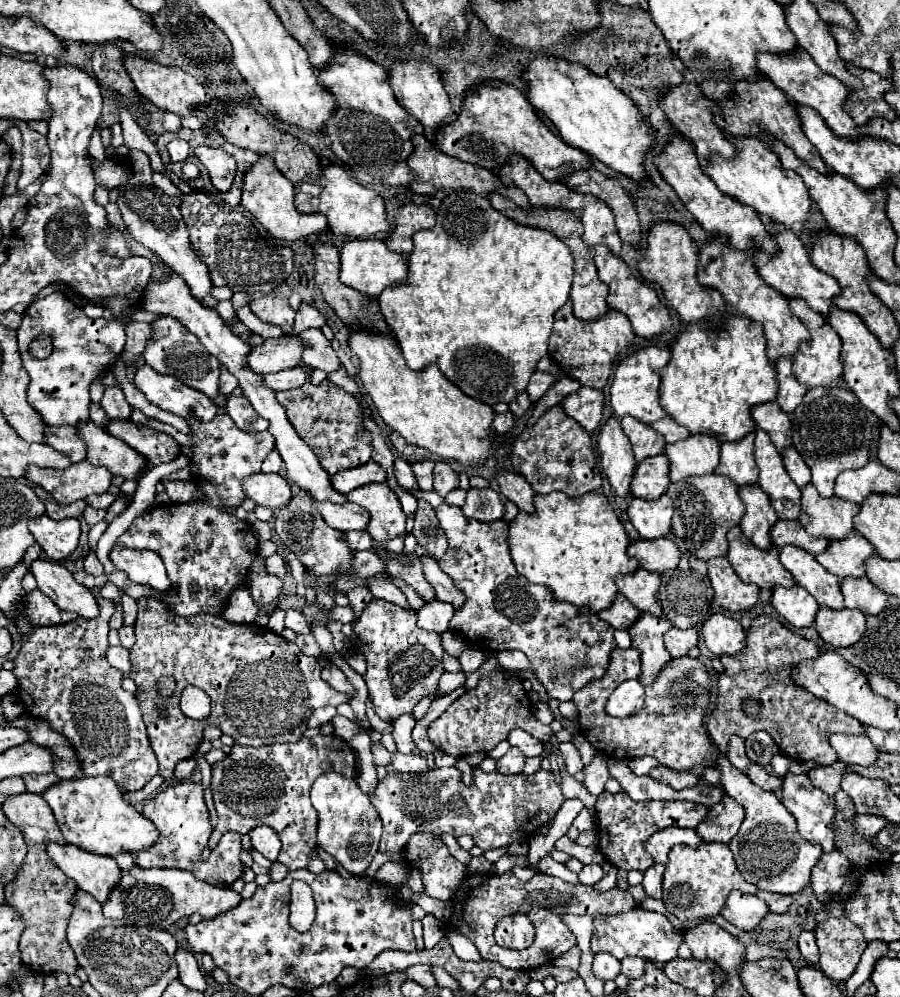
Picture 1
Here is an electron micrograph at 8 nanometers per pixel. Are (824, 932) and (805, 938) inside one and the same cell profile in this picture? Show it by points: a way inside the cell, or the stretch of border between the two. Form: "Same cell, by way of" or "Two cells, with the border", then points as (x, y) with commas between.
Two cells, with the border (814, 930), (814, 936), (820, 951), (820, 961), (817, 967)

